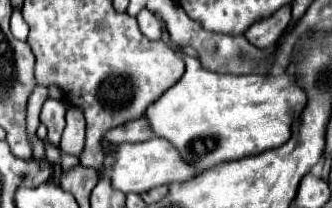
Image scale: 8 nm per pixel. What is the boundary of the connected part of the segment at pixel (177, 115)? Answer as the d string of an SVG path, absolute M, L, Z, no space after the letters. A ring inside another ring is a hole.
M175 49L175 53L189 67L189 83L175 83L167 89L147 107L145 117L153 133L173 143L183 161L197 173L221 161L279 147L291 137L291 123L305 107L305 93L291 75L219 75L203 69L195 57L185 55L181 49Z

